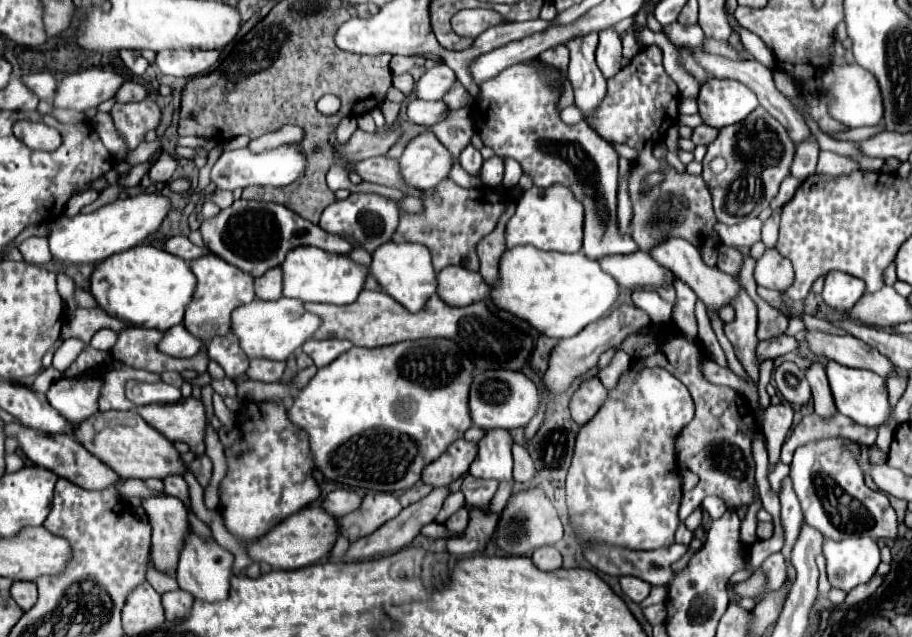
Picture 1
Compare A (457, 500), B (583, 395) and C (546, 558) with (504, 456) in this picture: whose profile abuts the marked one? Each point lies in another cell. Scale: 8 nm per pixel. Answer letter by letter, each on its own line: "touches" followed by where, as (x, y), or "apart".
A: apart
B: apart
C: apart

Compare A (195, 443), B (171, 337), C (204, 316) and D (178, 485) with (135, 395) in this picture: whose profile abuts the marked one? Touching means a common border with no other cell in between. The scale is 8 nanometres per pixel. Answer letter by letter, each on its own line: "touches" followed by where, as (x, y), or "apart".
A: touches (159, 402)
B: apart
C: apart
D: apart

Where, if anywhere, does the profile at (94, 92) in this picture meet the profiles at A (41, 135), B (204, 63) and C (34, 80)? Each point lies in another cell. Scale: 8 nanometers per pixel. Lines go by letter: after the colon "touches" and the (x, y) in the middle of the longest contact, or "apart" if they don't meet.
A: apart
B: apart
C: touches (55, 91)

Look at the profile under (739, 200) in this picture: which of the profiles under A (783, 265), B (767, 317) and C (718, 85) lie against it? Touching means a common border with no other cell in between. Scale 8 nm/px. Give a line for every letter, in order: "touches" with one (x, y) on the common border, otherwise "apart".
A: apart
B: apart
C: touches (742, 120)

